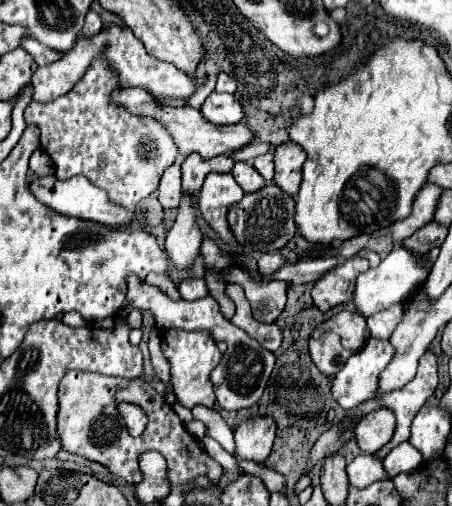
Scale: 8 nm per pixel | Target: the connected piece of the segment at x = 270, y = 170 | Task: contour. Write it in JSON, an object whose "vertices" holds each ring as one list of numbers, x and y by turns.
{"vertices":[[272,153,258,155,258,157,254,159,254,167,256,167,256,171,258,171,268,183,272,183,272,177,274,177,274,161,272,161]]}

